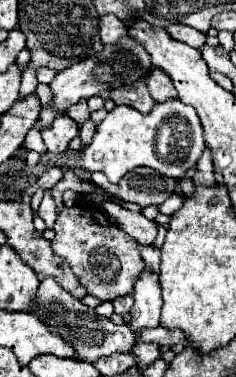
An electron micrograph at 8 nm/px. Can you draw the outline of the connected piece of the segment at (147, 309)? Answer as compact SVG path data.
M148 270L142 272L142 278L134 286L134 306L130 310L130 330L138 334L142 328L158 328L160 326L160 308L162 296L158 286L158 274Z

